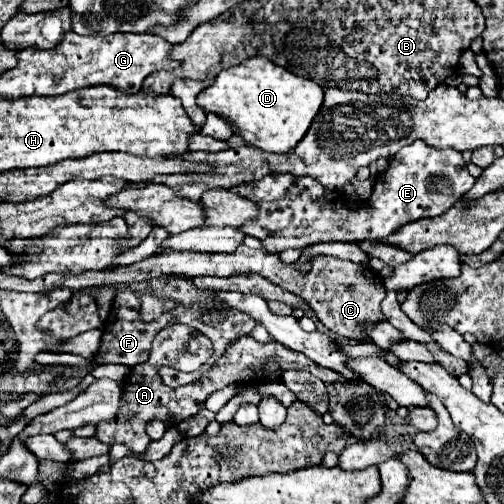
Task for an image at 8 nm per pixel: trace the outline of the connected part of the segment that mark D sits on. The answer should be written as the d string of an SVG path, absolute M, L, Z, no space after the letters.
M257 56L219 72L215 82L199 92L197 104L205 112L223 118L233 128L233 134L241 136L247 144L265 152L283 154L295 148L307 134L311 120L323 104L323 88L309 78L299 78L271 60Z

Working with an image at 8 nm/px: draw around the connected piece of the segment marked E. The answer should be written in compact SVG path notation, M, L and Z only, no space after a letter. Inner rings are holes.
M421 140L399 150L389 168L377 176L373 194L351 210L348 201L338 191L323 188L317 180L303 176L293 178L287 174L269 174L261 180L243 182L233 192L259 202L261 212L255 222L243 224L243 232L263 240L269 252L283 252L285 248L305 248L317 242L351 242L351 240L381 240L397 232L411 220L439 216L447 212L459 198L463 198L475 178L469 174L461 152L451 148L431 148Z

